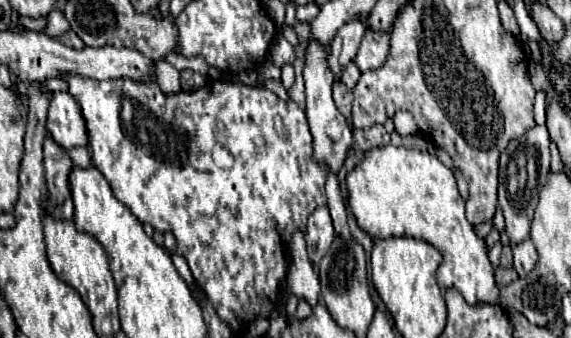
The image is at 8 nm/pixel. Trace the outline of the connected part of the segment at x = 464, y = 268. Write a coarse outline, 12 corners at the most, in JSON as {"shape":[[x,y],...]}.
{"shape":[[392,144],[348,174],[370,236],[444,256],[440,288],[502,304],[452,170]]}

